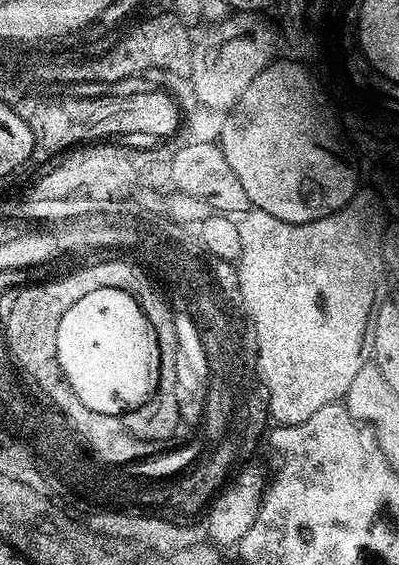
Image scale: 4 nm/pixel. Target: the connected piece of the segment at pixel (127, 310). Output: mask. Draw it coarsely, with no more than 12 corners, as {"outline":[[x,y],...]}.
{"outline":[[121,289],[85,293],[57,329],[71,392],[89,409],[139,409],[159,346]]}

